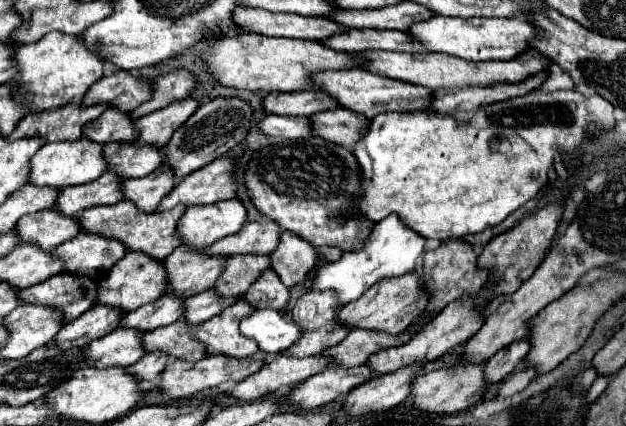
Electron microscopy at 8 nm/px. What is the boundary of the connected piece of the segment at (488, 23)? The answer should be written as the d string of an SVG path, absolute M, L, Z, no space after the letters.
M432 16L424 22L412 24L408 34L424 46L426 52L440 52L458 56L464 60L512 60L520 52L530 48L530 38L536 30L524 18L450 18Z

